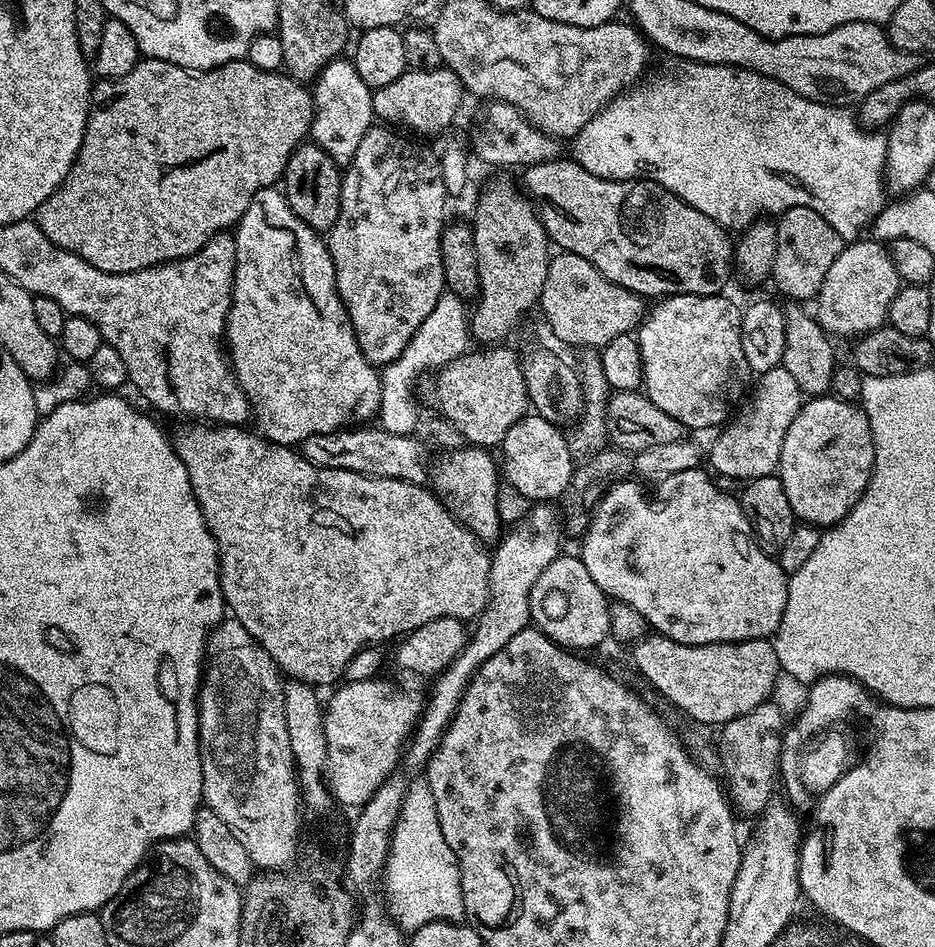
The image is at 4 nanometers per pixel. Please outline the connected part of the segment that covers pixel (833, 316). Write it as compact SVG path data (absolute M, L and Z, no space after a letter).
M857 238L845 243L842 254L834 258L834 266L830 266L820 291L814 297L816 321L829 337L859 338L876 328L885 327L890 302L894 302L894 294L898 294L902 287L891 251L876 240L864 239Z

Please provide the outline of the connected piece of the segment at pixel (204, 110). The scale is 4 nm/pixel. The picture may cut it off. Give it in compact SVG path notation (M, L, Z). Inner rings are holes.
M142 58L130 70L130 74L122 74L122 78L106 80L97 79L92 85L92 103L88 105L88 121L82 138L82 146L66 174L66 178L38 206L34 213L34 222L50 238L54 246L66 250L70 254L78 254L90 266L98 270L106 270L110 274L126 274L153 268L159 264L168 264L172 260L181 260L206 246L210 238L219 232L227 232L240 223L242 214L246 214L246 206L258 194L258 190L271 188L284 175L284 167L290 154L309 135L312 127L312 94L301 81L293 80L283 71L264 72L245 58L231 60L219 64L217 68L209 68L197 74L195 71L178 66L165 60Z

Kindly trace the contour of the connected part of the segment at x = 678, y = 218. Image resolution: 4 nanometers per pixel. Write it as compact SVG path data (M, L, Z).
M557 158L546 163L534 164L525 172L528 173L524 176L525 186L523 185L523 187L532 201L536 213L540 215L540 221L546 230L549 241L555 247L557 244L557 249L578 254L578 258L586 258L586 262L590 262L590 266L594 266L602 275L610 278L610 282L635 292L641 298L649 298L648 296L656 296L652 298L663 298L666 296L719 296L725 291L724 283L727 282L728 275L733 275L734 272L734 240L730 235L729 229L722 227L718 222L714 222L706 214L702 214L702 210L694 210L694 206L682 202L682 198L678 198L661 184L656 184L653 180L647 178L634 180L598 178L594 174L590 174L590 170L582 167L575 158L568 158L568 160Z

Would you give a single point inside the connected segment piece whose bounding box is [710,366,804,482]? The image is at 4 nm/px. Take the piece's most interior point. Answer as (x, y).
(749, 446)

